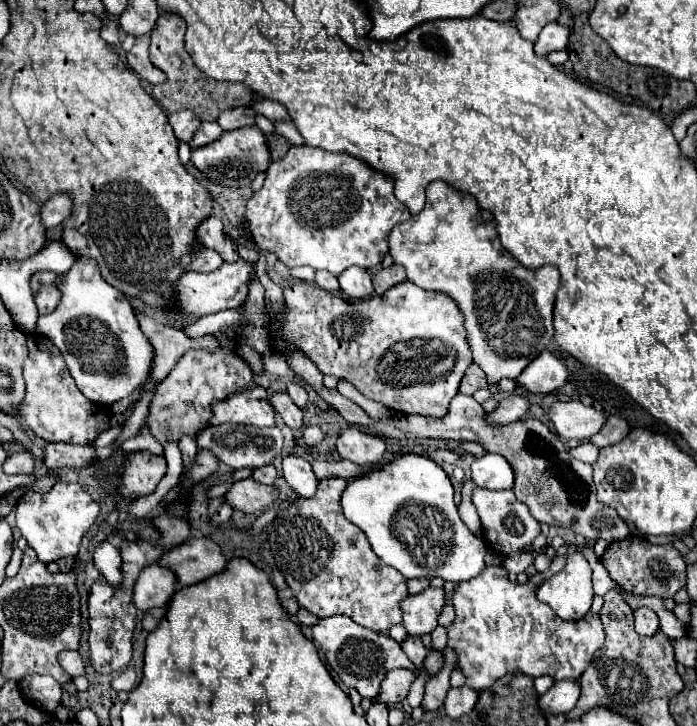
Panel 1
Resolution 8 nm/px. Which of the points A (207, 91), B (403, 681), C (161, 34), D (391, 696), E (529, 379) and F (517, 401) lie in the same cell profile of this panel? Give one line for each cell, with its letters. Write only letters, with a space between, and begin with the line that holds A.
A C
B D
E
F

